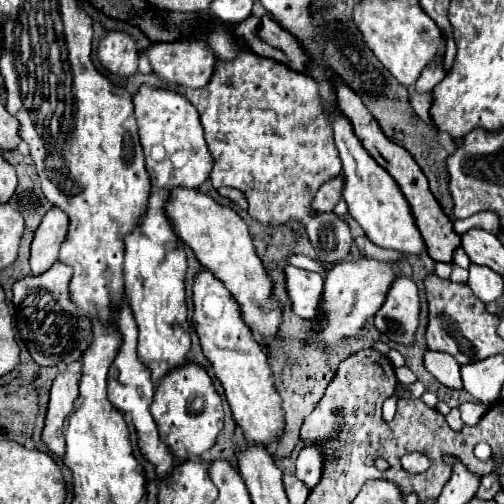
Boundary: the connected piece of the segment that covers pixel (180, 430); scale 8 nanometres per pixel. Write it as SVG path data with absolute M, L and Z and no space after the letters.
M194 363L178 367L162 379L162 383L154 393L150 413L158 425L162 441L166 443L176 461L196 459L202 457L206 451L210 451L224 423L222 399L216 393L208 373Z

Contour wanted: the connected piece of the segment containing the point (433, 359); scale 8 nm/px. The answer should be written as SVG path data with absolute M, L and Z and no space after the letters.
M426 351L424 353L424 367L430 375L434 375L442 385L450 389L462 389L460 379L460 365L454 357L442 351Z

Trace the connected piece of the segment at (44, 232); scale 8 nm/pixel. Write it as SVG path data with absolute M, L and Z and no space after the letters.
M52 207L36 229L30 251L30 275L42 275L58 257L58 249L68 231L68 217L58 207Z

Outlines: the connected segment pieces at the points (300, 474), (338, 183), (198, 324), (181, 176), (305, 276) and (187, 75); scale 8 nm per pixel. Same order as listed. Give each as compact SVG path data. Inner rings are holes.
M310 443L300 451L300 455L296 459L296 477L312 489L320 481L320 475L324 471L324 463L326 463L324 445Z
M334 177L332 181L320 187L320 191L314 197L312 207L318 213L326 213L326 211L332 211L340 199L342 199L342 177Z
M200 269L192 285L194 301L194 327L202 343L206 359L214 367L214 375L224 385L226 399L230 403L236 425L244 431L248 441L268 445L282 433L284 411L282 401L274 389L274 377L268 367L264 347L254 339L250 327L242 321L238 301L208 269Z
M142 85L134 95L134 113L152 189L172 189L178 185L198 189L206 179L210 179L212 155L204 141L204 129L198 111L184 95L170 89Z
M288 265L284 269L286 275L286 293L292 301L294 315L302 319L314 319L318 311L318 299L322 293L324 277L320 273L304 271L298 267Z
M152 43L144 49L152 71L168 87L204 87L214 71L216 57L202 43Z

